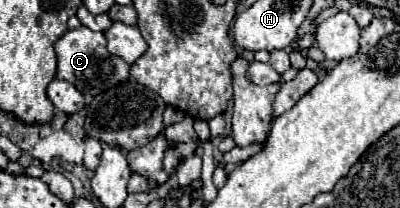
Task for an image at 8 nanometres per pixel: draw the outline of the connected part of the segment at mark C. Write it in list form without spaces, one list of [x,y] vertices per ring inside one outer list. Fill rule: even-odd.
[[[80,26],[76,30],[68,30],[56,44],[58,54],[58,72],[56,76],[74,84],[86,98],[98,96],[106,92],[108,88],[114,88],[122,82],[130,80],[130,64],[126,64],[122,58],[114,56],[106,48],[106,38],[102,32],[94,32],[86,26]]]

